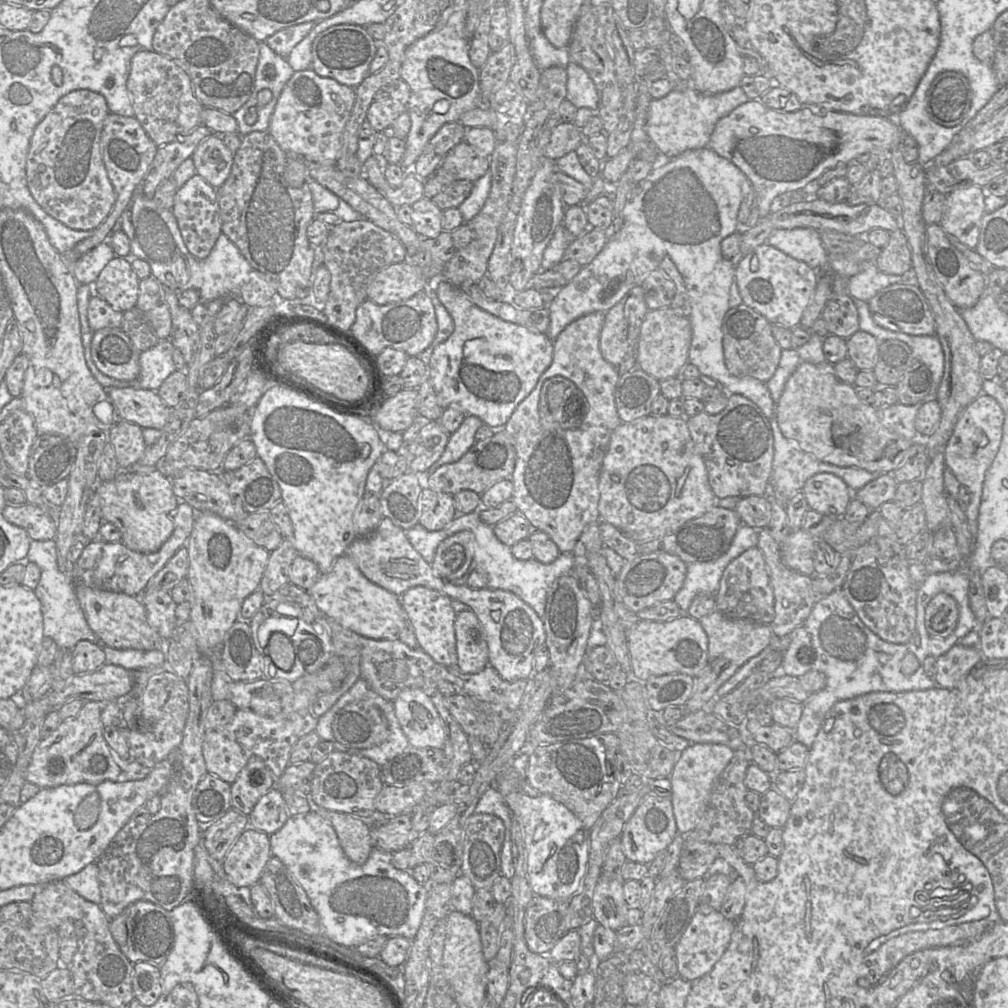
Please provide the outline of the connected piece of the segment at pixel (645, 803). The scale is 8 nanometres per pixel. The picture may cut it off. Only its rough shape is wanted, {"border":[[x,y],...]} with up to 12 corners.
{"border":[[648,794],[620,836],[649,864],[678,834],[671,797]]}

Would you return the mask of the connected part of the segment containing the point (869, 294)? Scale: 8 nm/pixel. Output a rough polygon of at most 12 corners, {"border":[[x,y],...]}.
{"border":[[876,264],[848,279],[848,294],[868,302],[882,289],[912,280]]}

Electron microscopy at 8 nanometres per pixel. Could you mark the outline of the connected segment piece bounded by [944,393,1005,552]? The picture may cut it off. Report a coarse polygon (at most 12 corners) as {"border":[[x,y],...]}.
{"border":[[981,393],[964,410],[945,464],[972,493],[965,508],[973,543],[986,473],[1005,415]]}

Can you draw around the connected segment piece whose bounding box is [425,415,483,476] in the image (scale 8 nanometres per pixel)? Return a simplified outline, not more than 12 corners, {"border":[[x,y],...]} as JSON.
{"border":[[466,415],[441,457],[427,471],[457,462],[476,442],[483,422]]}

